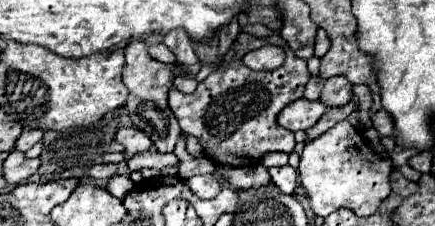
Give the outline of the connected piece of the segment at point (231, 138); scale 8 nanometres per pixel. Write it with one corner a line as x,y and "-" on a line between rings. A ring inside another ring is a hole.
240,34
236,42
236,60
208,74
192,94
184,94
172,86
168,92
168,104
182,132
200,140
206,158
210,158
214,164
250,166
258,164
264,152
290,154
294,150
294,132
280,128
276,118
284,106
304,96
304,86
308,78
310,72
306,68
306,62
294,56
280,36
274,34
262,40
250,34
-
266,44
276,44
284,48
286,60
280,68
270,72
254,72
246,64
242,64
242,56
246,52
252,52

